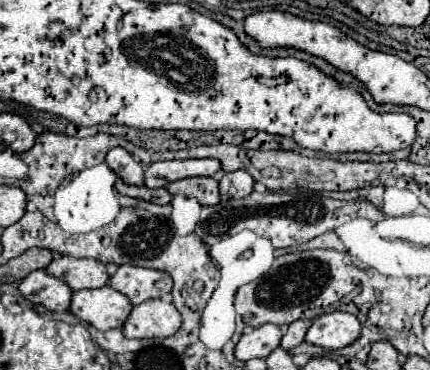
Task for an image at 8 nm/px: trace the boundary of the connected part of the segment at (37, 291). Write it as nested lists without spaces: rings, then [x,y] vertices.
[[[35,270],[19,282],[19,292],[33,304],[45,306],[49,312],[65,312],[71,304],[71,288],[45,270]]]

